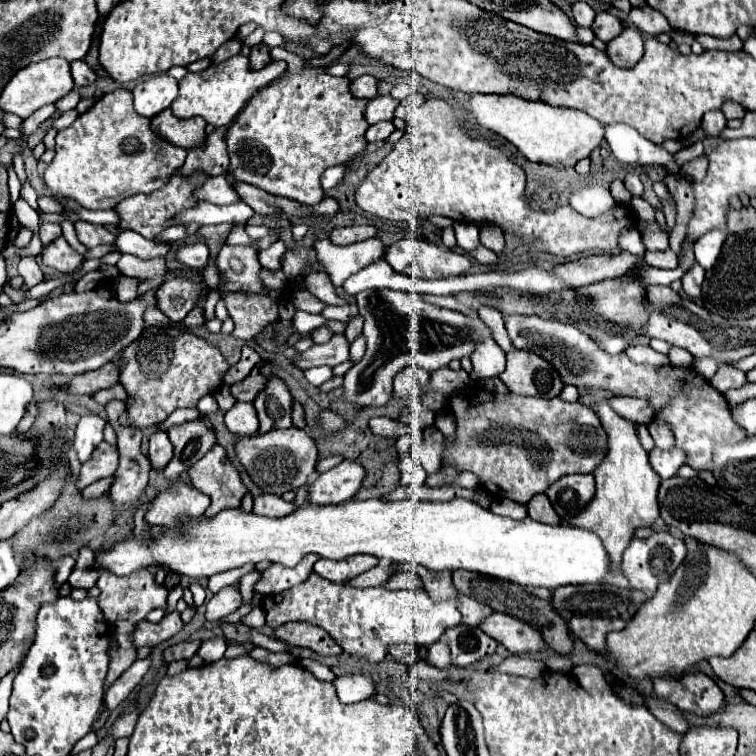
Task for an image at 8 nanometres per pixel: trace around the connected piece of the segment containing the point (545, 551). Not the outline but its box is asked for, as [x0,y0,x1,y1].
[96,498,612,590]

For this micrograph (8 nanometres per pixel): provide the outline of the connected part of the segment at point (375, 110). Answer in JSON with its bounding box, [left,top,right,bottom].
[366,96,398,124]

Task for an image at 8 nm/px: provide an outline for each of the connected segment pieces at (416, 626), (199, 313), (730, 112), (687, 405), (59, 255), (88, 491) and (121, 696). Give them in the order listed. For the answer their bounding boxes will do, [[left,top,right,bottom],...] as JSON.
[[262,574,462,663],[182,308,205,330],[722,100,746,118],[506,314,746,470],[40,236,84,272],[82,478,112,498],[104,658,148,710]]

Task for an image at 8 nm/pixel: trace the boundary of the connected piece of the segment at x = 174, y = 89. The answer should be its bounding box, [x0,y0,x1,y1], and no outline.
[132,74,178,118]

